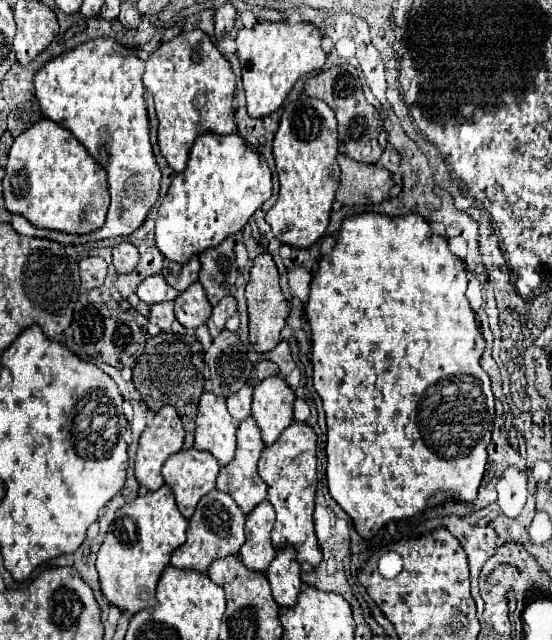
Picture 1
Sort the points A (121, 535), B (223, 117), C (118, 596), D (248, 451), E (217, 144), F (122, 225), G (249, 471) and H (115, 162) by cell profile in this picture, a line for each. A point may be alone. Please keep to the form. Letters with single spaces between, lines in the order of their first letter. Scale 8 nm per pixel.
A C
B
D G
E
F H

